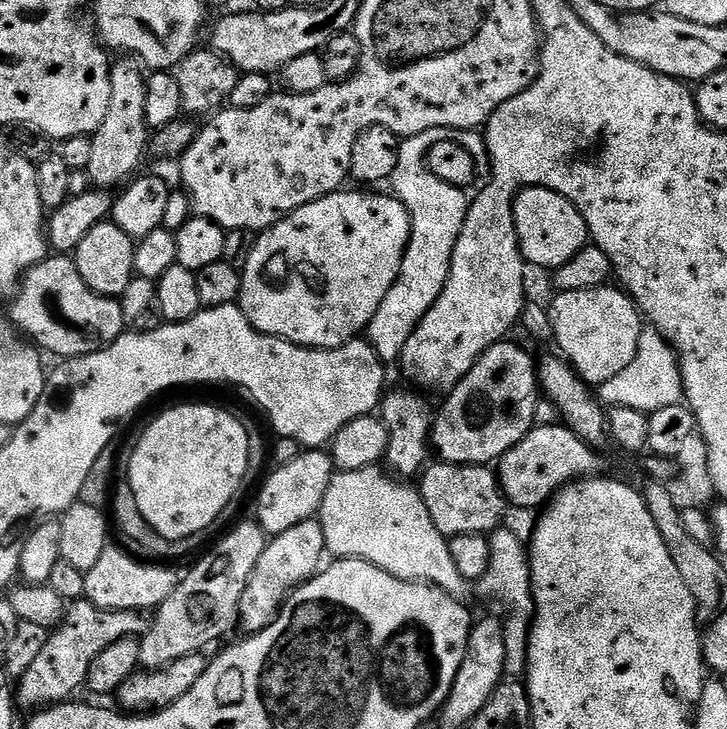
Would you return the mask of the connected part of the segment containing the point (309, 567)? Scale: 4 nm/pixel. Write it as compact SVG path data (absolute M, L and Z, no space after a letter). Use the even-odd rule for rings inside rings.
M319 519L303 520L298 522L298 526L290 526L290 530L271 537L265 543L248 585L240 596L238 620L239 623L244 623L245 633L255 634L261 628L267 628L279 613L284 601L301 584L307 584L317 575L316 567L323 556L326 556L326 549Z

